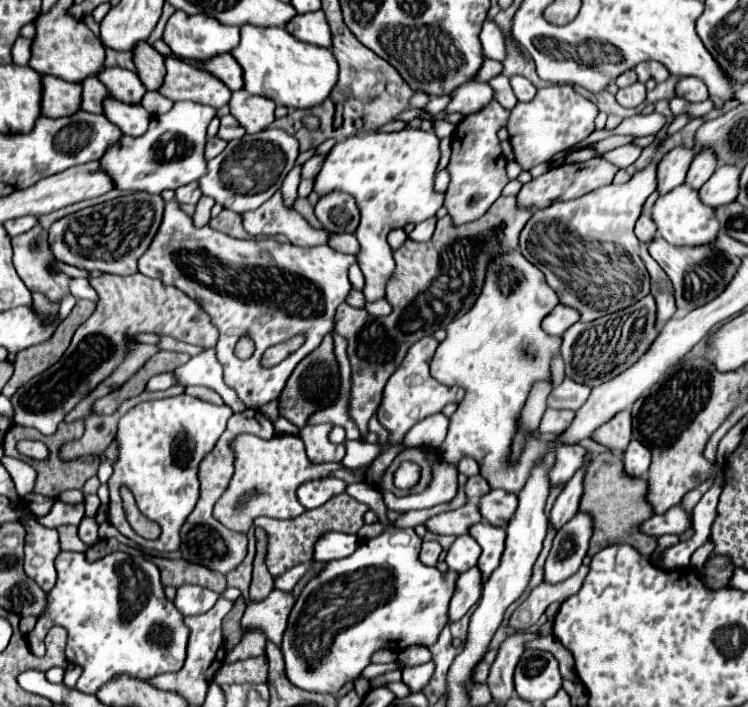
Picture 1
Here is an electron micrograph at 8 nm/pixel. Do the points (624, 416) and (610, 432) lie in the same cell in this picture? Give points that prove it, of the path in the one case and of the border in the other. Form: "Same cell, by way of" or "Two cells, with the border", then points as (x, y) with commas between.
Same cell, by way of (621, 431)

